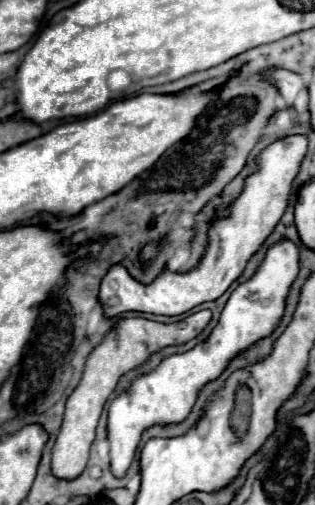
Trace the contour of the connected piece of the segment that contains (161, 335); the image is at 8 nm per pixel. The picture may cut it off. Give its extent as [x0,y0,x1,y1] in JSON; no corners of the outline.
[53,310,211,480]

